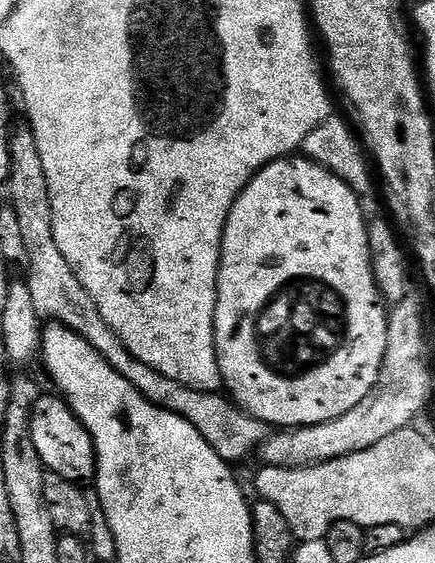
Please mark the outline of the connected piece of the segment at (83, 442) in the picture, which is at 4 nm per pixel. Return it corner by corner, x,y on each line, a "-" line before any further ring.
54,392
43,393
30,412
30,431
32,432
32,444
36,444
36,452
49,473
59,474
64,476
64,480
79,484
95,481
98,473
98,457
94,451
94,441
88,428
79,420
78,414
66,403
65,398

